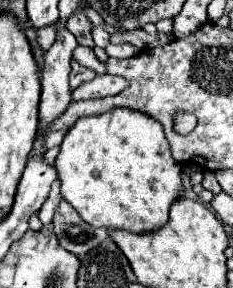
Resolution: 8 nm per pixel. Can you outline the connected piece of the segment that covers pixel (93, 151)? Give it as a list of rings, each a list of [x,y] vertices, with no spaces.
[[[111,110],[101,116],[87,116],[79,118],[75,126],[67,132],[61,152],[54,162],[60,180],[60,194],[77,212],[79,216],[95,226],[107,230],[127,230],[135,234],[145,234],[163,228],[169,222],[169,208],[175,200],[183,196],[183,182],[181,182],[181,166],[177,168],[157,168],[157,176],[153,180],[145,180],[145,166],[153,166],[157,158],[173,158],[169,150],[169,142],[163,134],[159,122],[153,118],[143,116],[137,110]]]

